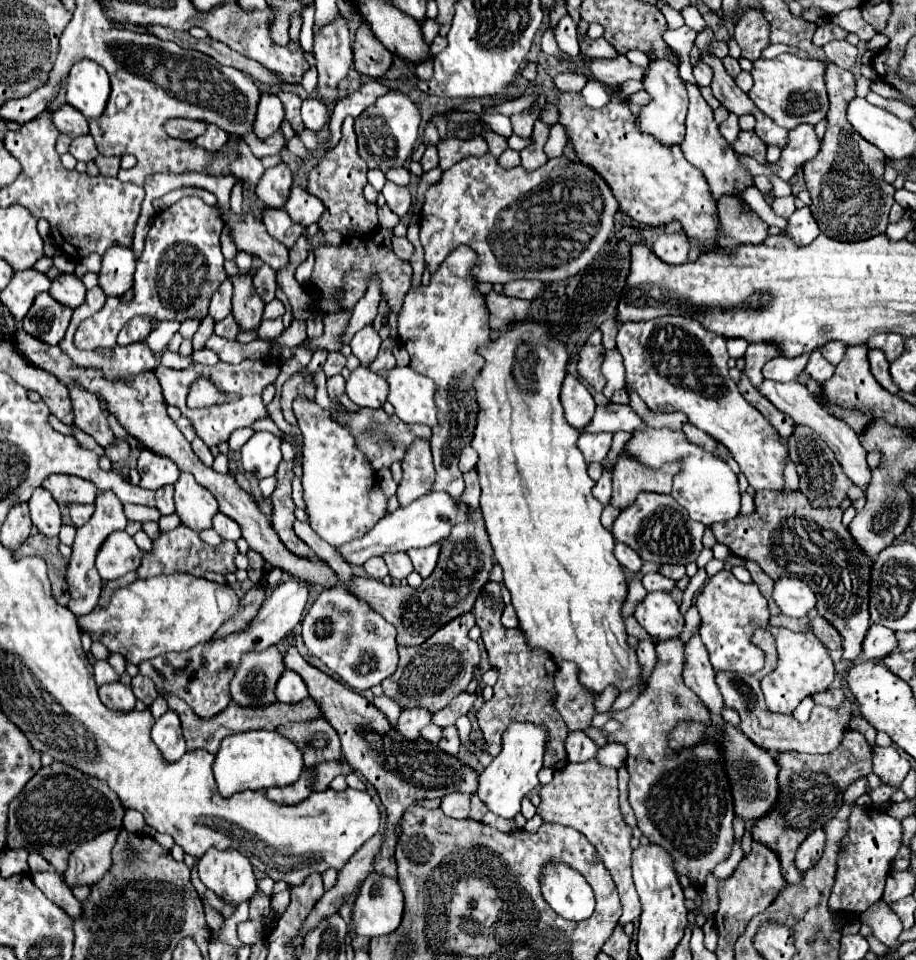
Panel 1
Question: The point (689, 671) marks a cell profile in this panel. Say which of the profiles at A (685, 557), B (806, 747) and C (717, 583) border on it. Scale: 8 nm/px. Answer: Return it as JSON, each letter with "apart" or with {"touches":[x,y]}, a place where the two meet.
{"A":"apart","B":{"touches":[718,690]},"C":{"touches":[707,652]}}

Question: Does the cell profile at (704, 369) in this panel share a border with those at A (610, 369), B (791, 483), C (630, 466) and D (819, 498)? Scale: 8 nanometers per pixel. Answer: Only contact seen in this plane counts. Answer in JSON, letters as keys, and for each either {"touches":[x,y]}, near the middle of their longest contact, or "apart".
{"A":{"touches":[623,364]},"B":{"touches":[783,472]},"C":"apart","D":{"touches":[786,448]}}

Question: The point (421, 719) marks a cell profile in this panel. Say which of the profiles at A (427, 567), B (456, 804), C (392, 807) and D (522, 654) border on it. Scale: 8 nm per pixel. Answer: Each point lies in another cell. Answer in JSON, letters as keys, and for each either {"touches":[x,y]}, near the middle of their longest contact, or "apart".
{"A":"apart","B":"apart","C":{"touches":[405,735]},"D":"apart"}

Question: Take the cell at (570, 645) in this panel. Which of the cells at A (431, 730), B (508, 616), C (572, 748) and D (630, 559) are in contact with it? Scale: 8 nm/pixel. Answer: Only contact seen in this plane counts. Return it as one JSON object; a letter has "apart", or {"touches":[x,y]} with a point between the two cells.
{"A":"apart","B":{"touches":[516,614]},"C":"apart","D":{"touches":[616,559]}}

